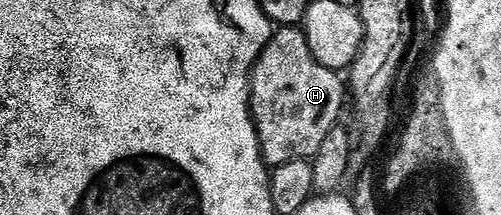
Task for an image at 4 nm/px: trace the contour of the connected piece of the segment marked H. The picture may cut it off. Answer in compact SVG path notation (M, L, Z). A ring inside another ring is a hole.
M282 26L271 35L268 46L260 54L250 77L250 113L258 131L262 159L267 165L277 166L293 160L313 161L314 155L324 146L324 140L334 128L339 127L342 103L348 100L348 88L337 71L320 62L312 54L305 31L298 26Z

